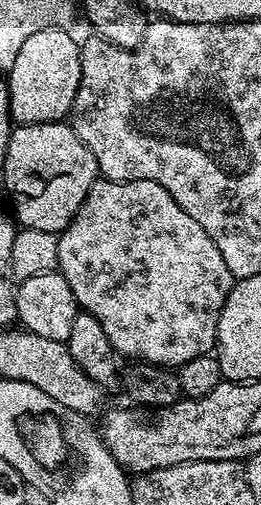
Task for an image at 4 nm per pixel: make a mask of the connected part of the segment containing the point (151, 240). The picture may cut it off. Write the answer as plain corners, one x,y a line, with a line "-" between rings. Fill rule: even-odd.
98,179
87,191
79,211
71,219
71,223
57,238
59,243
59,263
57,268
67,279
71,291
75,295
78,306
84,312
90,313
103,327
104,334
111,341
111,347
122,358
133,357
134,362
152,365
154,367
180,367
186,365
191,359
199,359
212,354
217,347
217,328
219,315
227,303
227,295
233,290
235,278
231,271
227,271
227,263
223,263
223,255
215,243
211,243
211,235
171,199
171,195
159,183
154,181
106,181

